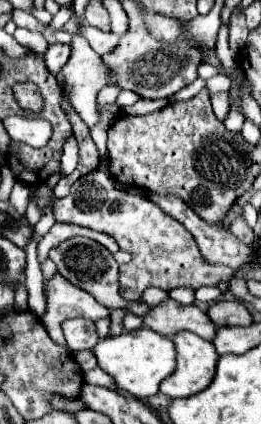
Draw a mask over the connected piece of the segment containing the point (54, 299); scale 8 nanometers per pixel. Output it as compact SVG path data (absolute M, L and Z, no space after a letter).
M55 275L51 281L45 283L45 287L47 287L47 309L41 321L47 333L51 335L51 339L67 349L70 356L75 358L76 353L68 348L61 323L73 317L99 321L99 319L111 317L111 311L105 305L101 305L91 293L71 285L61 275Z

